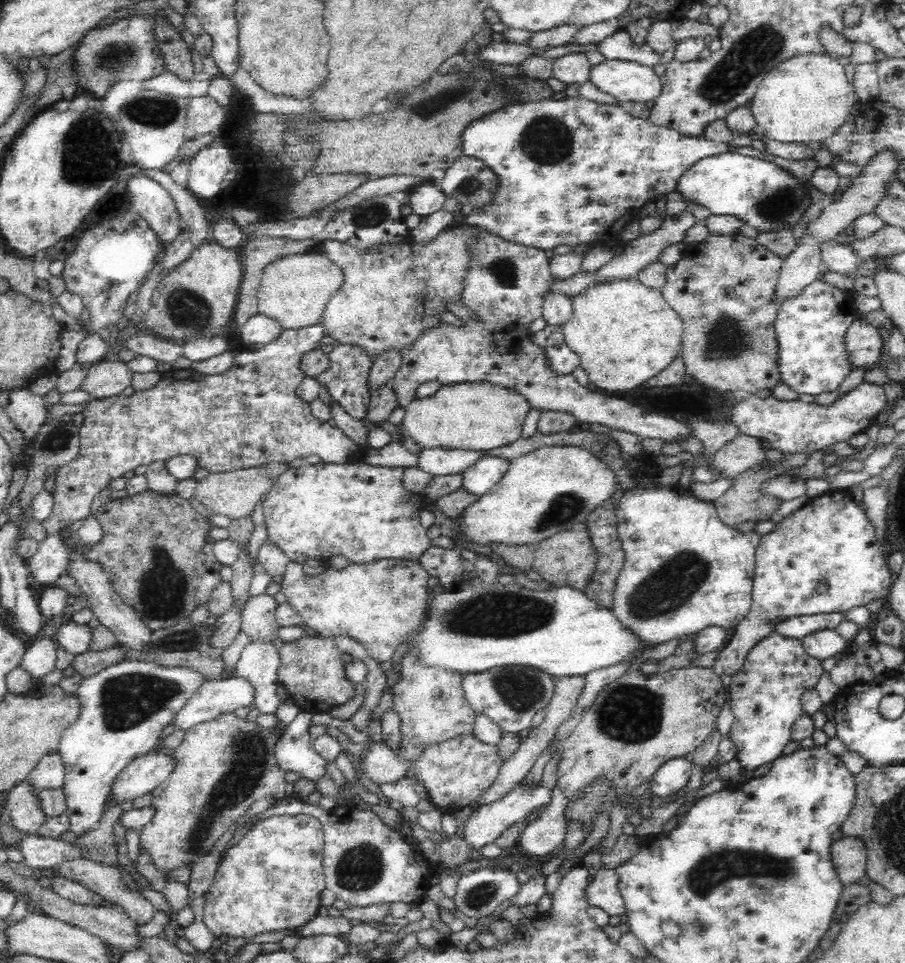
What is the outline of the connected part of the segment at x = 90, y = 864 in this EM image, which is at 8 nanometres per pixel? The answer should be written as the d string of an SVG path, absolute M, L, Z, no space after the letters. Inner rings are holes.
M80 858L80 860L62 860L58 864L52 866L54 874L64 878L64 880L70 880L70 882L78 882L78 884L84 884L88 888L92 888L94 892L102 894L106 898L106 902L114 902L114 904L120 904L128 914L130 918L134 918L134 922L140 926L140 928L146 928L150 926L156 916L158 916L158 910L144 898L140 896L138 892L132 892L124 882L122 882L122 872L116 868L116 866L110 866L110 864L104 864L104 862L94 862L94 860L88 860L88 858Z

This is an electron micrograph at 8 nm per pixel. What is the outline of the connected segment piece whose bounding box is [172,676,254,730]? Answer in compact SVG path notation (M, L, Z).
M242 678L204 682L198 692L174 714L172 724L178 730L190 730L194 724L212 720L226 710L238 710L240 706L252 706L254 690Z

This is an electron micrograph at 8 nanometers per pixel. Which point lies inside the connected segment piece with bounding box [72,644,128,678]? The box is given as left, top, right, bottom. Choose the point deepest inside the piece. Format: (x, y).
(91, 663)

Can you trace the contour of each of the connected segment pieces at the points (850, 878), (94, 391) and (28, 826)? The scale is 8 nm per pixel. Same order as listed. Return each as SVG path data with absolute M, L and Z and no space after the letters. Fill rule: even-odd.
M840 838L830 846L830 860L842 886L848 886L866 876L866 850L856 838Z
M100 362L88 370L82 390L88 390L94 400L106 400L122 396L122 392L132 386L134 370L124 362Z
M20 782L12 792L8 792L6 808L4 808L14 830L28 836L36 836L40 824L46 820L42 810L38 810L34 792L36 790L30 790L26 782Z

